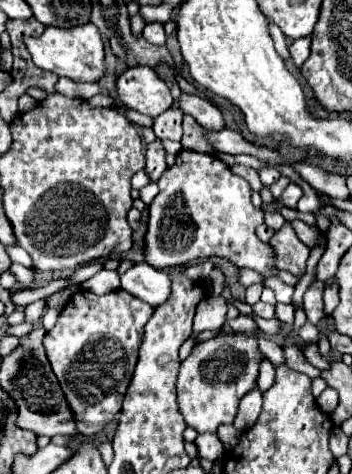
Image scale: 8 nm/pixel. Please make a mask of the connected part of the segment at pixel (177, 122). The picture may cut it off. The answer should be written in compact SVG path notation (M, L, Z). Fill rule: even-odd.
M169 108L167 112L155 118L153 132L161 140L169 138L169 140L180 142L183 135L182 122L183 112L179 108Z

